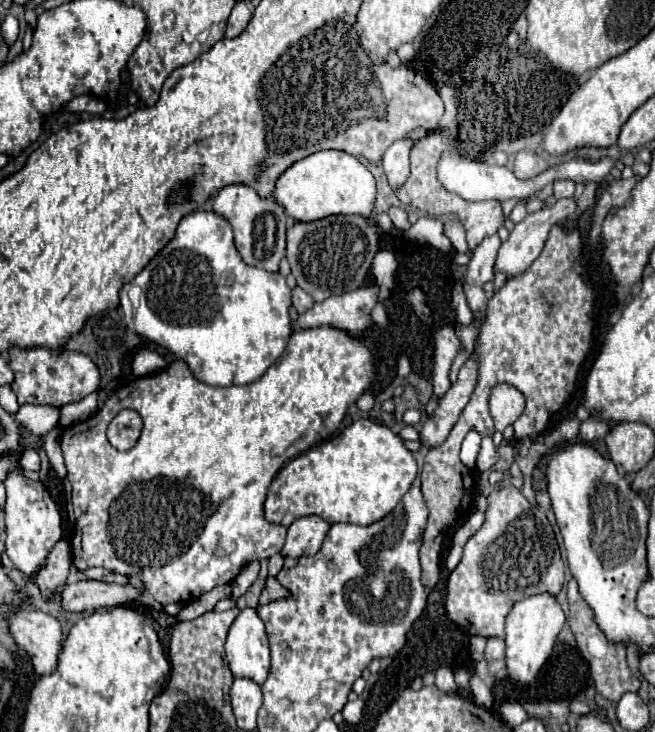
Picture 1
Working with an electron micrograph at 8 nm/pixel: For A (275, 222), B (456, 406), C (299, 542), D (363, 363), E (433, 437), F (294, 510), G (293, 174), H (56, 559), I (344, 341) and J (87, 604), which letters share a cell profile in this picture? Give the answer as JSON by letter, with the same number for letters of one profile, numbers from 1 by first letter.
{"A":1,"B":2,"C":3,"D":4,"E":2,"F":5,"G":6,"H":7,"I":4,"J":8}

